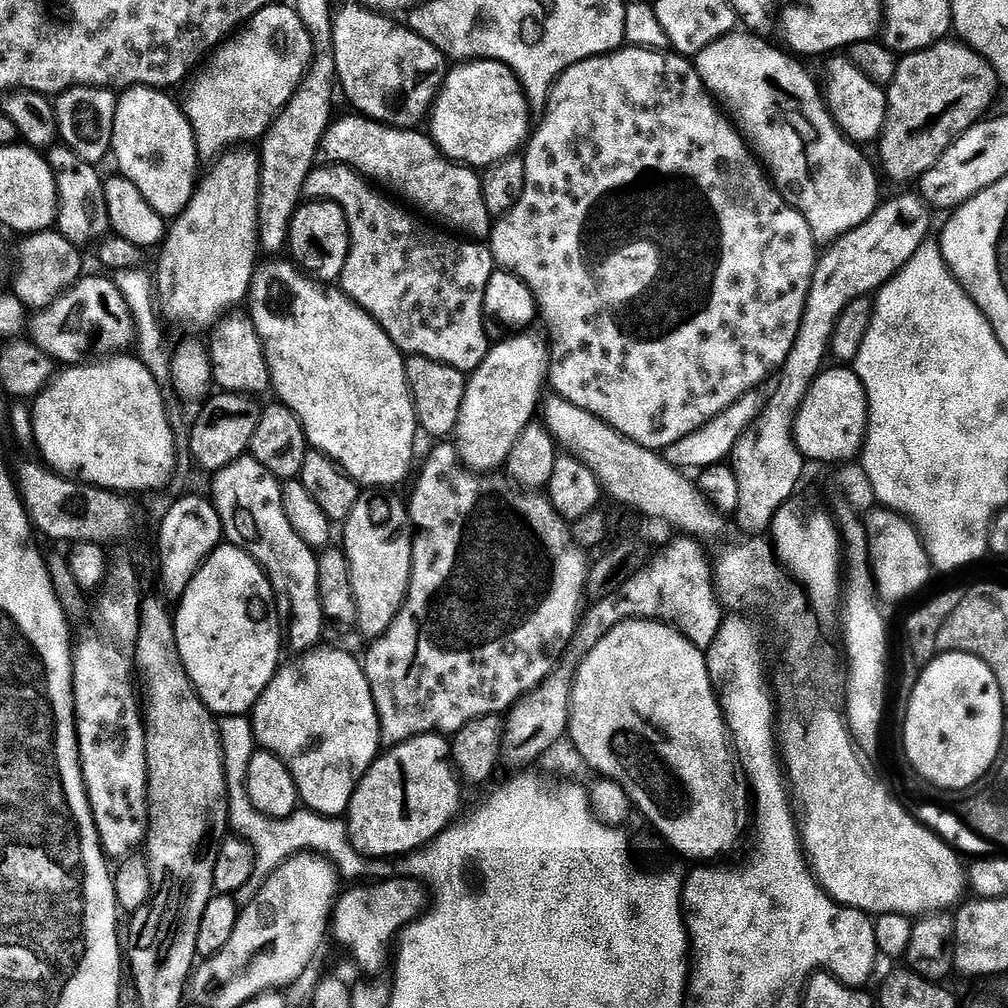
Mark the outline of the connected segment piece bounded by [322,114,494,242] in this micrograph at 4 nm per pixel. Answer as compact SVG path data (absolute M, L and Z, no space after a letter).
M351 115L345 120L337 119L328 127L322 145L322 156L327 163L347 164L373 185L389 188L384 190L393 197L401 196L396 198L405 205L413 204L408 206L421 217L437 220L444 227L441 229L477 242L491 237L494 218L487 212L483 201L481 177L471 167L448 159L436 147L431 135L424 133L423 136L420 130L394 128L391 124L378 124L367 116Z

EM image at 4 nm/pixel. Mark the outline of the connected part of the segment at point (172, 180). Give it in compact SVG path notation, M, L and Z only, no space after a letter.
M126 88L119 93L117 110L114 114L113 140L111 155L116 155L119 175L125 176L158 210L158 214L165 218L181 216L190 202L192 193L196 191L198 175L196 176L196 162L198 155L195 144L195 134L192 132L191 122L185 116L183 107L171 100L167 91L159 88Z

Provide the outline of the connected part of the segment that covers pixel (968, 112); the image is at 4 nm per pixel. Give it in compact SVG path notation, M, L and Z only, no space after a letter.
M941 42L939 44L936 44L932 48L924 48L920 52L907 53L907 55L905 55L903 59L899 61L899 64L897 66L897 72L894 74L894 78L891 84L887 85L886 91L888 93L888 117L886 118L886 122L884 123L884 132L881 134L879 141L878 141L878 149L880 148L880 160L881 161L879 160L879 163L882 165L882 168L883 168L882 163L884 163L884 168L886 171L888 171L888 176L892 180L912 180L913 179L912 181L915 181L917 178L923 176L926 170L930 170L930 166L934 166L938 162L938 158L942 158L942 154L945 152L945 150L948 149L948 147L951 146L954 143L954 141L957 138L959 138L959 136L962 135L962 133L964 133L966 130L970 130L971 128L973 128L974 125L978 123L978 121L981 120L981 118L985 115L985 113L987 113L984 111L986 111L987 108L991 106L992 99L994 99L996 96L996 88L998 89L998 81L996 78L995 70L992 69L991 66L987 64L987 62L984 61L983 58L981 58L979 54L977 54L977 52L973 48L969 48L967 44L963 42L955 42L956 44L948 44L948 43L949 42Z

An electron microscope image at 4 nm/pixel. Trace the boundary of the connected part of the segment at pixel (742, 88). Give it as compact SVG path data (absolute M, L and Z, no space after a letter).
M748 30L729 32L718 38L718 42L706 46L706 50L695 56L694 63L702 82L730 113L732 123L750 145L776 189L800 211L802 218L806 218L817 245L831 246L850 230L865 224L880 207L882 195L880 180L876 177L877 165L872 165L860 153L863 151L846 139L839 124L832 119L821 85L812 81L811 74L799 64L801 61L787 51L779 52L764 40L767 39L763 35Z

